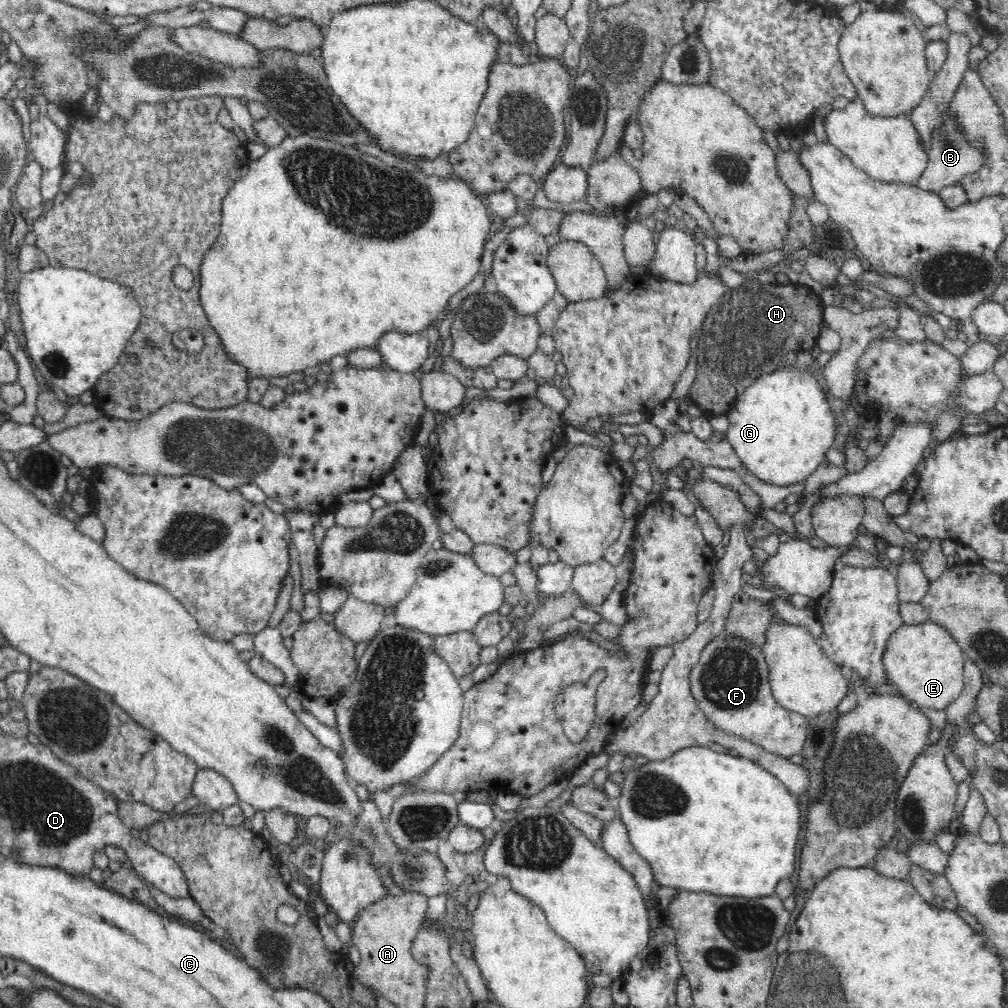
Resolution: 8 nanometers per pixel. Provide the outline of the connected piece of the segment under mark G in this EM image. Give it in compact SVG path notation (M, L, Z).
M786 368L761 376L731 405L724 439L743 464L744 471L762 482L789 485L802 482L821 462L834 442L834 415L818 385L814 368Z

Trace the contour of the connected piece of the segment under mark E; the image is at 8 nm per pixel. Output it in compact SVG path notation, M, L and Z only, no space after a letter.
M930 620L919 625L903 624L889 636L885 645L881 662L885 671L885 678L900 690L901 696L916 707L937 717L960 696L964 688L963 666L966 656L954 637L944 627Z

